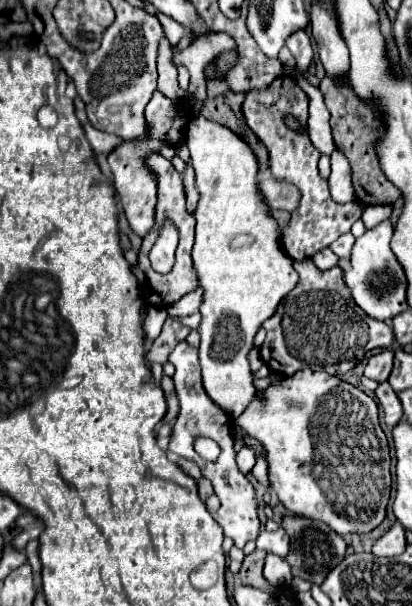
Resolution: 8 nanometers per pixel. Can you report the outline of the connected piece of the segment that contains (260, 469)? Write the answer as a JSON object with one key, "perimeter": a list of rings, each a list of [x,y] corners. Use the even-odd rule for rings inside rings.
{"perimeter":[[[256,453],[256,465],[254,465],[254,469],[252,469],[252,475],[264,485],[264,487],[268,487],[268,477],[266,477],[266,459],[264,459],[264,455],[262,453]]]}

